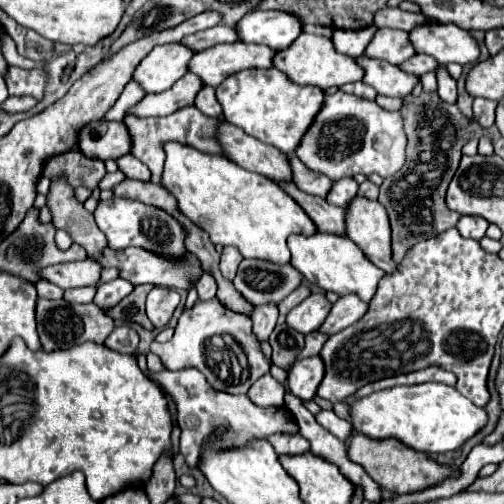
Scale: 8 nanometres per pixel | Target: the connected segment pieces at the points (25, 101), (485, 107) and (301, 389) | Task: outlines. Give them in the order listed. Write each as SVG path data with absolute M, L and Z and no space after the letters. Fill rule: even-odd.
M17 96L17 98L7 98L3 104L1 104L1 108L3 110L7 110L7 112L29 112L31 108L35 108L37 106L37 98L33 98L33 96Z
M475 98L475 102L473 102L473 114L475 114L475 120L477 120L477 124L481 128L493 126L493 122L495 122L495 108L497 108L495 100Z
M321 356L297 360L289 370L289 390L301 400L313 400L323 376L325 364Z

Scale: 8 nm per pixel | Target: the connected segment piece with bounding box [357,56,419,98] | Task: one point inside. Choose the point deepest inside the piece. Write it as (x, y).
(389, 80)

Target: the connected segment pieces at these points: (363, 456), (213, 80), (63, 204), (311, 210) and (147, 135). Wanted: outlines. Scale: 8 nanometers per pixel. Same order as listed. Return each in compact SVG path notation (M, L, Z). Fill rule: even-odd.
M355 434L349 440L347 456L351 462L361 464L365 472L385 490L393 494L409 494L417 490L425 490L429 486L435 486L437 482L453 476L457 470L449 466L439 466L435 460L431 460L423 452L413 452L413 448L401 444L397 438L385 438L385 440L373 440L365 434Z
M217 44L197 52L189 62L189 72L195 72L207 86L219 86L235 72L249 68L273 68L277 50L259 44Z
M57 176L51 180L47 208L53 216L51 224L59 230L65 230L75 244L87 250L89 256L97 256L97 252L107 246L107 240L97 228L93 214L87 212L83 204L75 198L75 190L73 186L69 186L65 176Z
M279 180L279 186L305 210L305 214L313 220L317 230L321 232L333 232L333 234L345 234L345 208L329 206L325 198L317 196L305 196L293 182Z
M195 106L181 108L169 116L163 116L163 118L139 118L139 116L131 116L131 114L125 118L125 126L131 136L131 154L135 158L139 158L143 164L147 164L147 168L151 170L151 182L155 182L155 184L159 184L161 172L163 172L163 160L165 160L165 152L161 148L163 142L175 140L175 142L189 144L189 146L193 146L201 152L207 152L207 154L223 154L221 146L215 140L215 128L219 122L221 122L219 118L213 120L213 118L201 114Z

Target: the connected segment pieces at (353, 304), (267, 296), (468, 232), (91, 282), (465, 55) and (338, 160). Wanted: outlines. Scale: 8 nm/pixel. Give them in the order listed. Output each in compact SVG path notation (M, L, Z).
M357 294L341 296L341 298L333 304L333 308L331 308L331 312L329 312L325 324L323 324L319 330L325 332L325 334L337 334L337 332L341 332L343 328L355 324L359 318L363 318L367 310L369 310L369 304L363 302Z
M243 260L233 280L235 288L253 306L279 304L303 282L303 274L291 264L273 264L267 260Z
M461 216L457 222L457 230L463 238L471 238L471 240L481 240L485 236L489 228L489 222L483 218L475 218L475 216Z
M81 260L81 262L69 262L69 264L55 264L47 266L37 272L41 280L47 280L51 284L57 284L59 288L79 288L79 286L97 286L101 268L97 268L97 262L93 260Z
M433 24L433 28L415 28L411 34L413 46L421 54L437 58L439 64L475 64L479 60L479 44L457 24Z
M339 90L325 98L321 116L317 116L313 128L309 128L301 148L297 148L295 154L309 170L313 168L313 172L321 172L331 180L355 174L369 176L373 172L389 178L405 166L405 146L407 134L401 112L389 112L373 100L357 98Z

